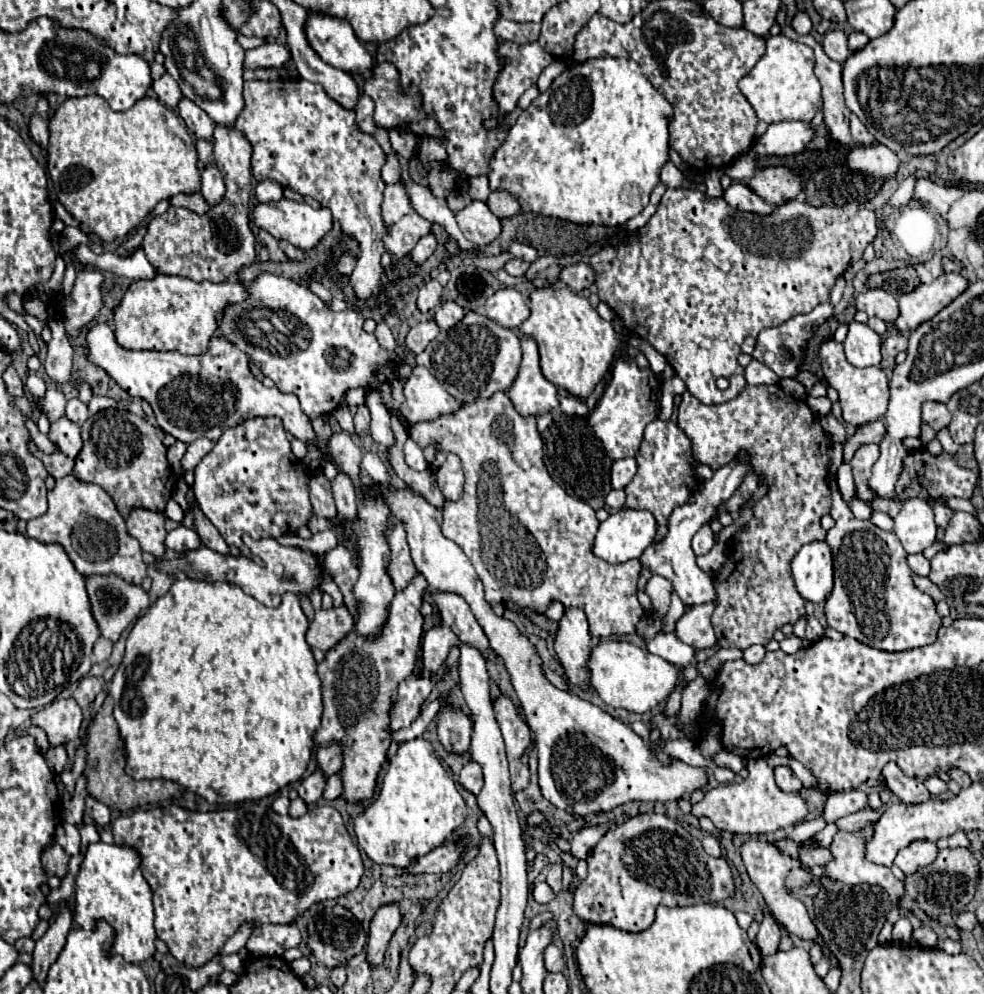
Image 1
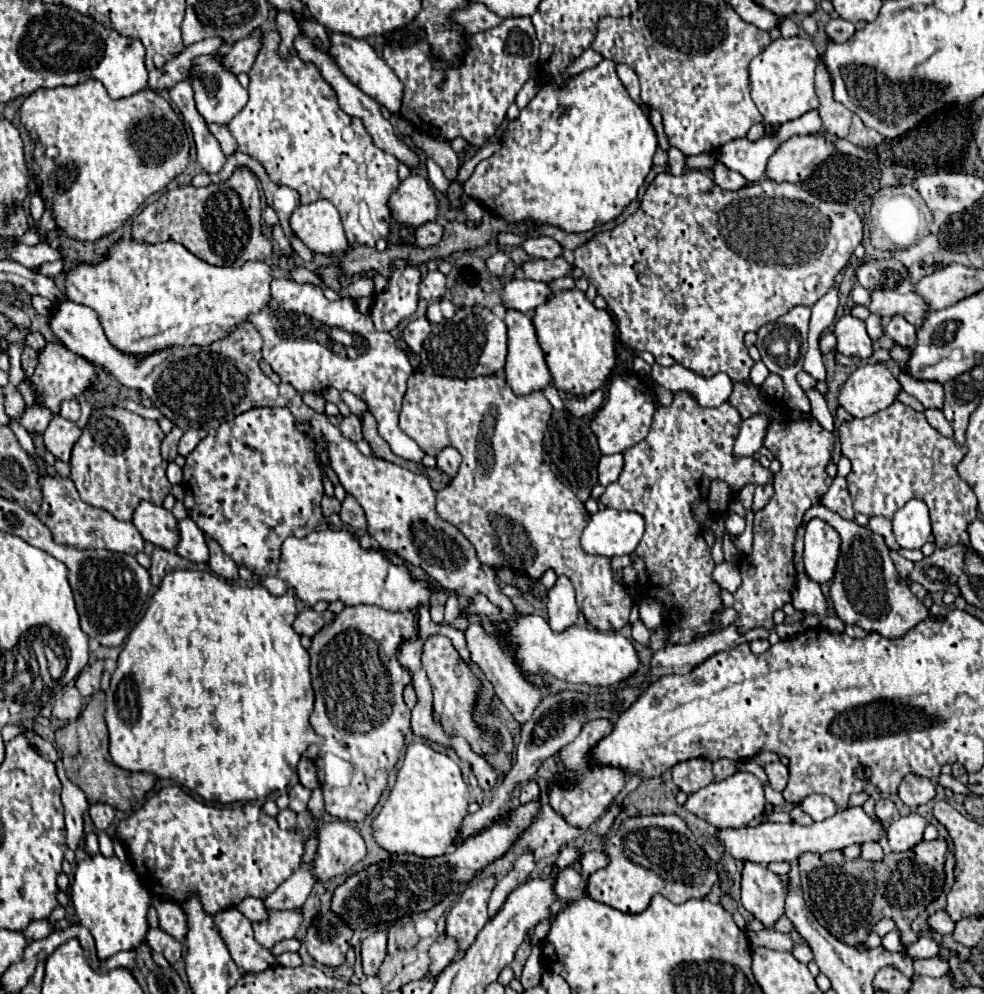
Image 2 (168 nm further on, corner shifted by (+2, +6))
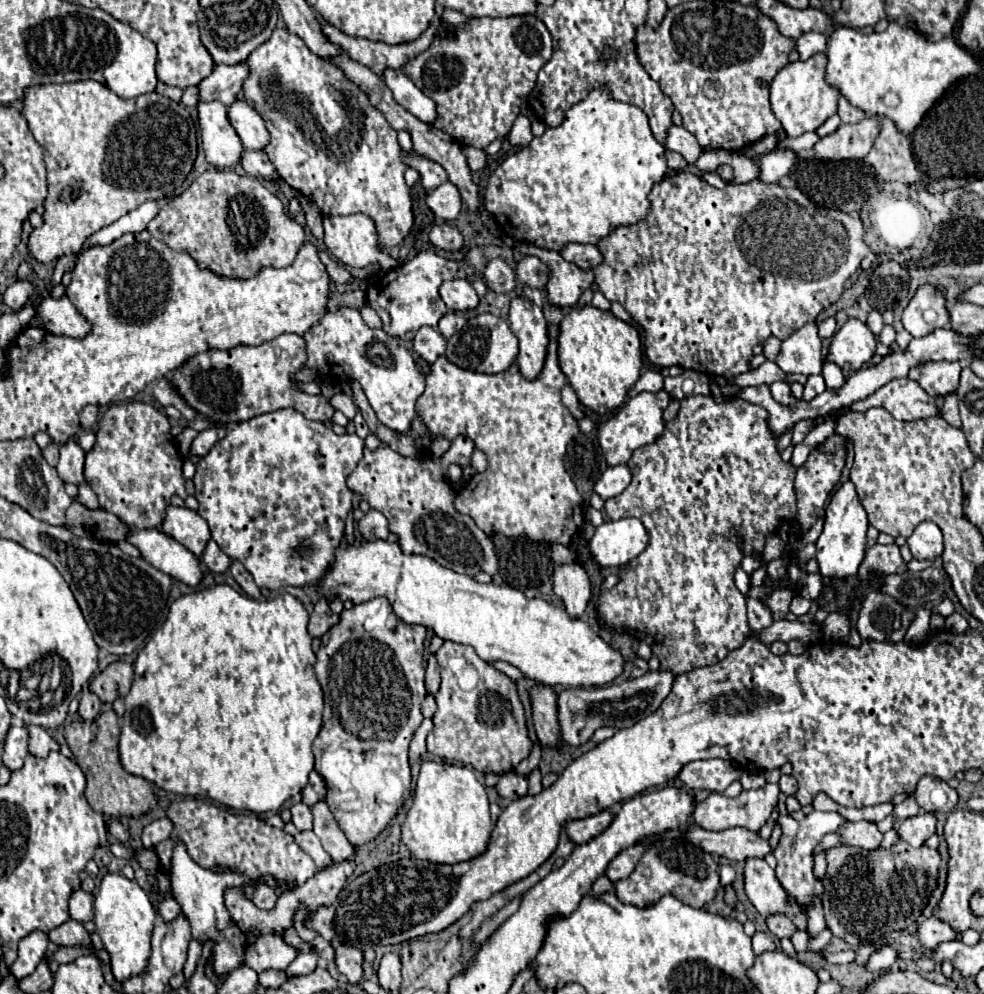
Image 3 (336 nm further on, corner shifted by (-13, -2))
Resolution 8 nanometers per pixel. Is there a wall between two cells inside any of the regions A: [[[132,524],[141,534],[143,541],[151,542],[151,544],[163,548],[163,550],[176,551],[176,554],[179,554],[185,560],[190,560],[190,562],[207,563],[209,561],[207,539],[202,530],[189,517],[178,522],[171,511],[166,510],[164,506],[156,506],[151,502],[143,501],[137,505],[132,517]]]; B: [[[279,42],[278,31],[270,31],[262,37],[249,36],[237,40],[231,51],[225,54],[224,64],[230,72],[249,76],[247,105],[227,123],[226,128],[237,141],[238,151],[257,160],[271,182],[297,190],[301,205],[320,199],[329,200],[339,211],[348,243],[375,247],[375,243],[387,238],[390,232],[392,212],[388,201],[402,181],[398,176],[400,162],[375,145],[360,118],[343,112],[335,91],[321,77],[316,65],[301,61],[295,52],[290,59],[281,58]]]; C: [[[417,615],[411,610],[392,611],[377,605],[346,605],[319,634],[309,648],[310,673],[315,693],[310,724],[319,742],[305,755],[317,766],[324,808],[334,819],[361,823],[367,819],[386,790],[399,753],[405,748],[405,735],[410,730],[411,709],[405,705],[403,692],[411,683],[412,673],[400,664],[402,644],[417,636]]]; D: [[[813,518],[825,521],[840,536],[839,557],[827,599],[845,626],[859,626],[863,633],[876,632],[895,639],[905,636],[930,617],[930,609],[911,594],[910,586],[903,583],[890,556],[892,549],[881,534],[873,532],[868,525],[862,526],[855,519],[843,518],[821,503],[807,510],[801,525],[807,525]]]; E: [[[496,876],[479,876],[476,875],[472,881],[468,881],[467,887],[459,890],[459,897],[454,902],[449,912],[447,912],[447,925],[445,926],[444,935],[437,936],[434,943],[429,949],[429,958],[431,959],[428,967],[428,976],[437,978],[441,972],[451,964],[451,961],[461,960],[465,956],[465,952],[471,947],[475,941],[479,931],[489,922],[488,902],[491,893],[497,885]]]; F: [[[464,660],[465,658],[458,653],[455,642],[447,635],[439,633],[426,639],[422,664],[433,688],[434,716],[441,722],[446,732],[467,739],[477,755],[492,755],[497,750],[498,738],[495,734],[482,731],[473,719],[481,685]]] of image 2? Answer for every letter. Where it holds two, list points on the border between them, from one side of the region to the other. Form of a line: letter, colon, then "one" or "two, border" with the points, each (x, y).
A: two, border (178, 522), (176, 524), (178, 536), (176, 550)
B: two, border (262, 37), (260, 50), (256, 54), (248, 73)
C: one
D: one
E: two, border (443, 935), (450, 937), (456, 943), (457, 949), (454, 959)
F: one

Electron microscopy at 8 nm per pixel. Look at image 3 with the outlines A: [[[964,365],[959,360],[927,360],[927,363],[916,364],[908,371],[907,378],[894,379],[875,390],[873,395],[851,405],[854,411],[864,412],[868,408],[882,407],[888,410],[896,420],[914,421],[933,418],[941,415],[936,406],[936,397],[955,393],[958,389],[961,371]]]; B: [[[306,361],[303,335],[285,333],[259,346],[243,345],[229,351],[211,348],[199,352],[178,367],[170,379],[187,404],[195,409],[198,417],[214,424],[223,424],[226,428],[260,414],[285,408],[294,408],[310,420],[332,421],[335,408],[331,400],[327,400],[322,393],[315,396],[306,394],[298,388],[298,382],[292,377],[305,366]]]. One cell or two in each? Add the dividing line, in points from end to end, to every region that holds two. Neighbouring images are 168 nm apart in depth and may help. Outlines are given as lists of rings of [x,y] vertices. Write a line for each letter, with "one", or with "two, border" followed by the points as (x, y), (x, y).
A: two, border (907, 378), (914, 379), (930, 395), (935, 397)
B: one

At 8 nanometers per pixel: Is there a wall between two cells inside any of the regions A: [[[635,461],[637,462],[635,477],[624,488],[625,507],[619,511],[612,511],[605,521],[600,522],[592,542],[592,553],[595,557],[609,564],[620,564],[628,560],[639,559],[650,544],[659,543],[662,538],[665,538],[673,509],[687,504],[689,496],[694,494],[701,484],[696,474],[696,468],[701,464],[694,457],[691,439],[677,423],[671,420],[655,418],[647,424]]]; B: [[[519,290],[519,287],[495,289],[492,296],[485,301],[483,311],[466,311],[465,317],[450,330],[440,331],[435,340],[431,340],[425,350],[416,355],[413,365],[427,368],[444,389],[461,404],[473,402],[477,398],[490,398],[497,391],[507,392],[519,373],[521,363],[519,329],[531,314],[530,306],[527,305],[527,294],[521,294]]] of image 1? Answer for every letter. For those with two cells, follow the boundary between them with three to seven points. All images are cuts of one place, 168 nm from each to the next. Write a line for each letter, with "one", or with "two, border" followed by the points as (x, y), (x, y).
A: two, border (624, 508), (646, 509), (653, 516), (656, 524), (653, 542)
B: two, border (482, 312), (494, 321), (518, 330)

